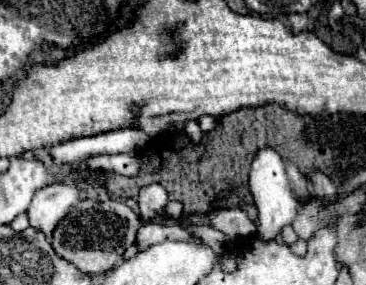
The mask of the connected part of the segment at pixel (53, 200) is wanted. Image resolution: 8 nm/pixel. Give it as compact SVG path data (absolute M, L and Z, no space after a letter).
M58 182L42 188L34 194L32 204L28 208L30 226L40 228L50 240L56 224L68 214L68 210L78 200L82 200L82 196L80 186L76 182Z

